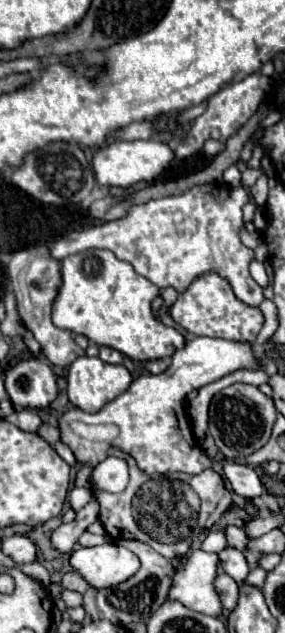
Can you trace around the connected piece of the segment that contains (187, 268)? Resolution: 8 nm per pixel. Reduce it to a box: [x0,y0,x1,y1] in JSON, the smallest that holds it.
[50,183,264,307]

